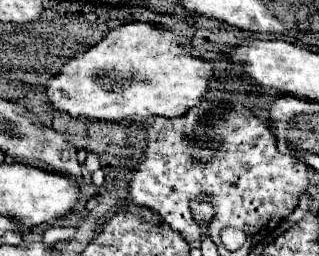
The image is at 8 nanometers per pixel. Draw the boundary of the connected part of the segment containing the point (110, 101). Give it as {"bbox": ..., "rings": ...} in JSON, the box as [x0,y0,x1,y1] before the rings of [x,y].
{"bbox":[50,22,214,122],"rings":[[[130,22],[112,32],[108,32],[102,42],[86,50],[82,56],[72,58],[60,72],[50,80],[54,92],[50,92],[50,104],[68,112],[70,116],[86,116],[106,122],[118,122],[130,116],[184,116],[188,110],[198,106],[208,92],[208,84],[214,76],[214,66],[202,54],[198,54],[190,42],[182,42],[180,34],[172,28],[152,26],[148,22]]]}

